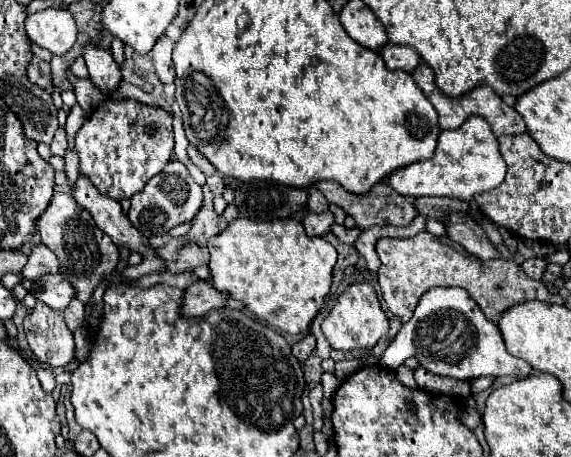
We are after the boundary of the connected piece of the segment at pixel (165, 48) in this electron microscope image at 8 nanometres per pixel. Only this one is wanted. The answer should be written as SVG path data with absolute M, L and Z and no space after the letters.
M166 34L156 40L158 44L152 48L152 62L156 68L158 78L166 82L174 82L174 62L172 62L172 50L174 50L174 40L168 38Z

